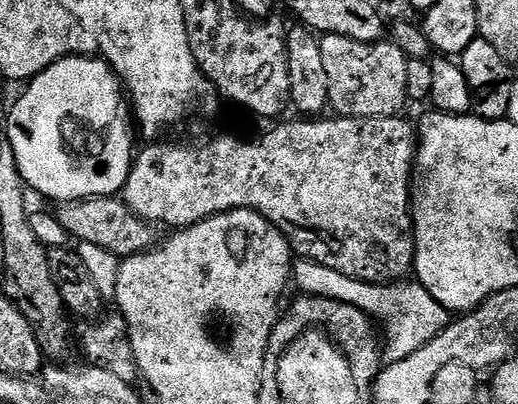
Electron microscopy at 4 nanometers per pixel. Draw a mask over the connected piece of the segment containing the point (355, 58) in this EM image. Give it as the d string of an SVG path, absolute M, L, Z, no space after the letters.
M342 36L320 37L327 69L329 102L337 116L396 116L407 104L407 66L403 50L392 42L368 44Z

